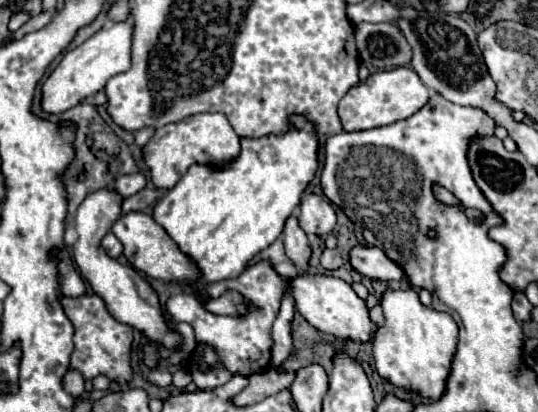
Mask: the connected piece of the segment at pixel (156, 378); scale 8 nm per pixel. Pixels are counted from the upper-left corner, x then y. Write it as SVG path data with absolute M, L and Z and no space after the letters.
M151 370L149 372L149 376L147 376L147 380L151 382L151 384L155 384L155 386L161 386L161 388L165 388L165 386L171 386L171 372L161 372L161 370Z

